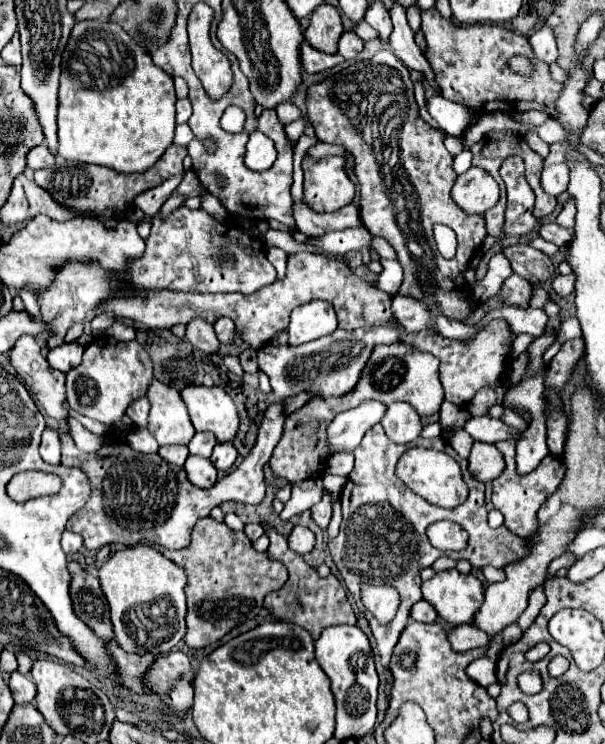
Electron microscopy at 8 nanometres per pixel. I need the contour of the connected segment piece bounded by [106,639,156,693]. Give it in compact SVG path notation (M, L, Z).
M110 639L106 647L112 661L118 665L118 683L122 687L130 687L136 693L148 693L148 689L142 685L142 675L148 671L148 667L156 657L152 653L146 653L146 655L126 653L116 645L114 639Z

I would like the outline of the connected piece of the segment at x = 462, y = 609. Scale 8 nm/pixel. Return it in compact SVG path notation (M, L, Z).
M458 569L440 571L422 583L424 599L436 609L448 625L472 623L474 613L484 601L484 587L478 577L464 575Z

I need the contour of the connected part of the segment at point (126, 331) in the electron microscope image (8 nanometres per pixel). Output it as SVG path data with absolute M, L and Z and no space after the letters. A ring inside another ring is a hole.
M116 321L116 323L108 329L108 335L114 337L114 339L118 339L118 341L130 341L130 339L136 337L136 331L134 331L132 327L128 327L128 325Z

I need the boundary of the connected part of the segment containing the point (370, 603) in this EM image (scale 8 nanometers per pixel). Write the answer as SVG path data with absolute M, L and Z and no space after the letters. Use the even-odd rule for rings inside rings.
M362 585L362 603L364 607L382 623L390 623L398 611L400 605L400 593L398 589L390 585Z

